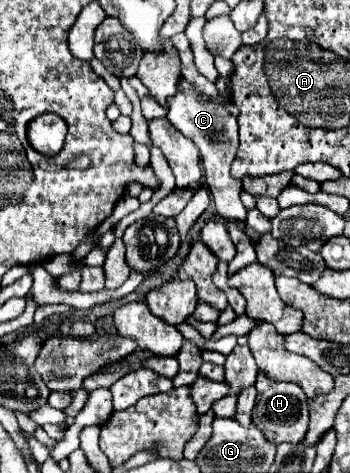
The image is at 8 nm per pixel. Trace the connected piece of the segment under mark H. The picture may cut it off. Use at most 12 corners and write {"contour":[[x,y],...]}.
{"contour":[[256,379],[252,421],[272,443],[300,443],[308,399],[296,383]]}

